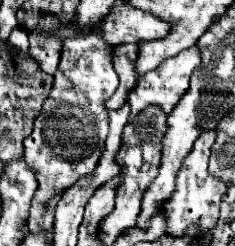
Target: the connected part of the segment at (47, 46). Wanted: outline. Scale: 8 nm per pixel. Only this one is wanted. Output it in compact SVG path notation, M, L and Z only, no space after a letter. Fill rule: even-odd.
M29 34L29 44L31 44L31 56L39 62L39 68L47 74L53 74L59 66L61 42L55 36L47 36L47 40L35 40L35 36Z

